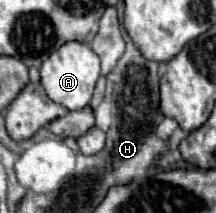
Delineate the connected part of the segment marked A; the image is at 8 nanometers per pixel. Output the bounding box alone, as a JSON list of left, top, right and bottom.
[41,41,101,111]

